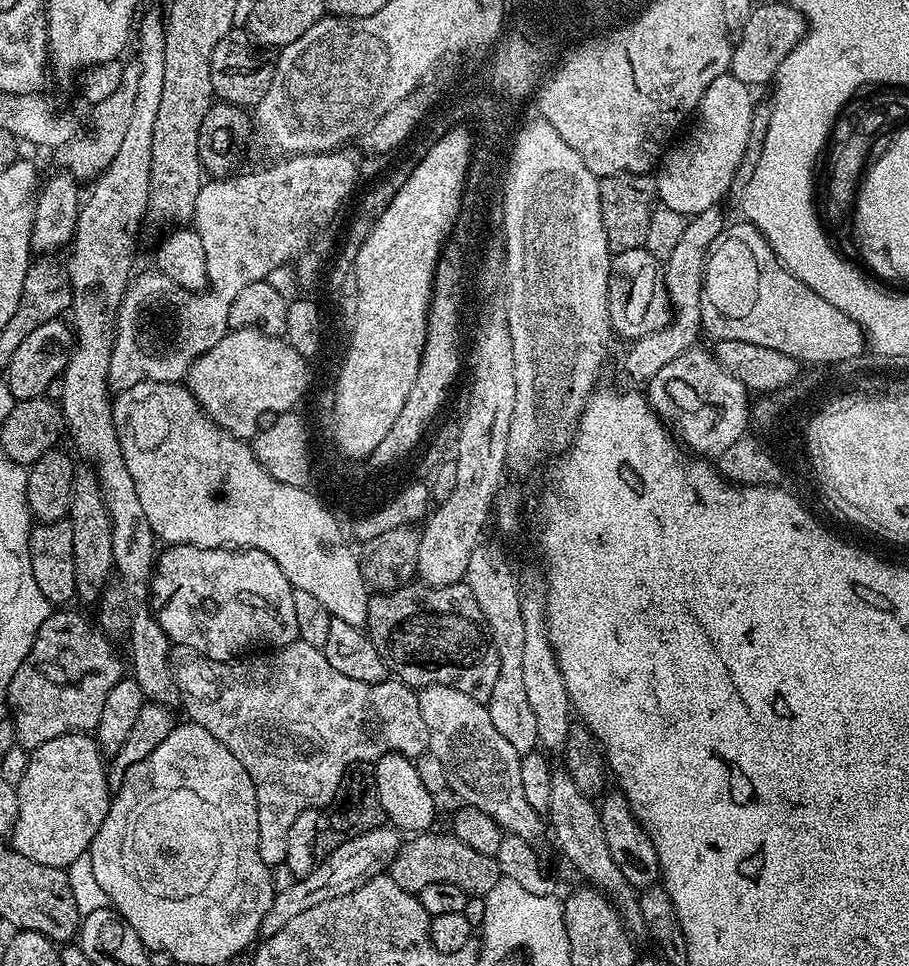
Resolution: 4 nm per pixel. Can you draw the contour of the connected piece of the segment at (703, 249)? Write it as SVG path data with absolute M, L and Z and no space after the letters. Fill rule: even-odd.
M714 207L691 217L686 230L682 230L682 239L674 245L674 250L670 250L662 271L664 285L672 303L672 320L662 330L640 337L629 347L632 349L628 352L628 372L634 379L641 382L651 380L654 374L658 374L658 370L662 370L662 366L666 366L666 362L674 362L678 354L687 352L699 341L696 339L702 336L700 295L704 281L704 263L714 238L718 238L718 234L722 234L726 227L726 219L724 220L720 211L719 207Z

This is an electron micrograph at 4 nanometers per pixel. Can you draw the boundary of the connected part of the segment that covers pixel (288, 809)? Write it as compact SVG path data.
M298 638L292 644L283 645L279 650L264 650L261 656L249 655L244 658L249 658L249 660L241 659L239 662L211 660L201 656L199 652L191 650L180 655L184 656L175 657L174 671L176 685L180 687L182 708L188 711L187 719L191 723L210 730L210 734L214 734L214 738L218 738L218 742L222 742L222 746L226 746L226 750L230 750L230 754L234 754L234 758L238 758L238 762L242 762L242 766L246 766L246 770L254 782L256 801L258 802L258 838L260 839L258 854L262 854L262 862L266 862L269 866L283 864L286 858L286 837L289 836L290 826L294 826L294 820L298 818L298 814L302 814L302 810L307 808L320 810L332 803L346 769L361 762L375 762L385 756L387 752L400 752L403 756L415 758L429 751L427 726L422 720L419 698L413 689L406 684L401 684L395 678L389 678L377 684L354 682L354 678L346 678L346 674L338 674L338 670L334 670L334 666L330 666L330 662L326 662L323 651L310 646L305 640Z

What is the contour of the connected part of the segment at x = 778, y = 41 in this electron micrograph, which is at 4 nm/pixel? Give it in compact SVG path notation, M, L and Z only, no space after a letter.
M791 3L753 7L752 13L735 37L730 75L738 78L738 82L749 86L764 84L767 80L769 83L775 77L778 66L784 61L786 54L794 50L794 46L803 38L805 31L805 18Z

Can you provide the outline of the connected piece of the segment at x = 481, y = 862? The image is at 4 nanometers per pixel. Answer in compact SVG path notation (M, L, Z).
M436 831L421 832L401 843L400 853L394 858L390 869L392 880L398 882L402 890L413 894L419 894L422 886L430 886L430 882L454 882L454 886L458 886L458 890L465 892L468 897L485 897L490 890L494 890L502 878L496 857L478 854L478 850L466 846L466 842L457 836L447 831Z

